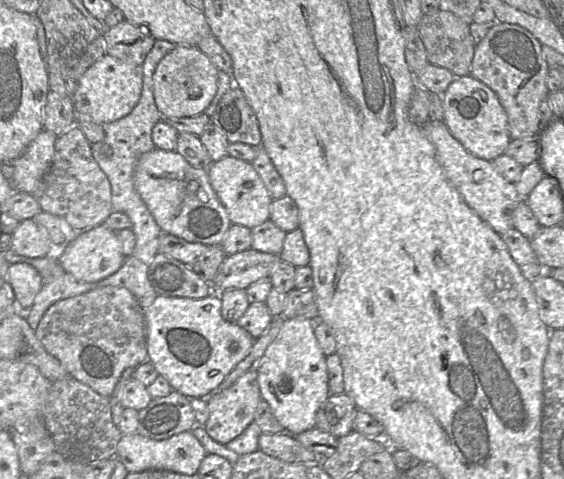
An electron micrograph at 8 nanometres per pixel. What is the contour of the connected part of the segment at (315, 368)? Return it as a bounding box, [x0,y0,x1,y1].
[258,317,330,435]

